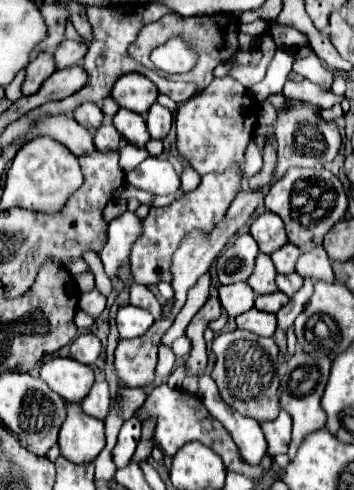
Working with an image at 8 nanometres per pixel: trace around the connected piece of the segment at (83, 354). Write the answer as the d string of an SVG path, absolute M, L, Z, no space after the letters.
M92 332L80 334L70 344L70 356L82 364L94 364L94 360L100 356L100 340Z

